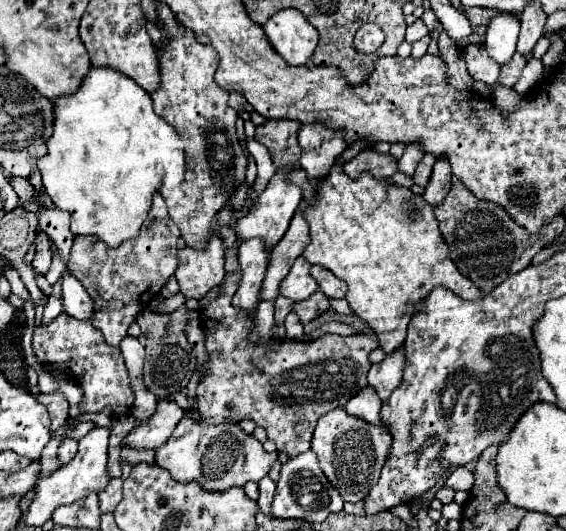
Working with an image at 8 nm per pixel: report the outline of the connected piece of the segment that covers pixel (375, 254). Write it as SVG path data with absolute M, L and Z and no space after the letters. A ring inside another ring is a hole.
M335 164L319 190L311 190L305 170L295 170L289 180L303 188L303 200L311 206L305 218L311 226L311 244L303 258L319 264L347 282L345 300L355 314L367 322L385 354L399 350L407 336L407 326L415 310L415 302L423 300L433 288L443 286L463 300L479 300L485 294L453 264L447 244L441 238L433 206L409 188L391 186L371 174L351 180Z

